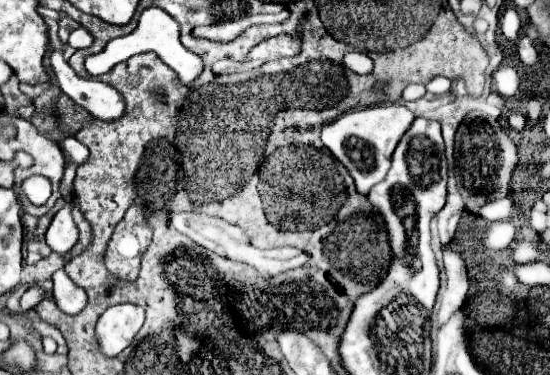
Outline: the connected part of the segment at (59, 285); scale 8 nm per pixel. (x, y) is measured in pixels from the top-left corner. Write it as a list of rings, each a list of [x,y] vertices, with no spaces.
[[[58,269],[52,275],[53,282],[53,298],[56,299],[58,307],[68,313],[68,315],[76,315],[80,313],[86,303],[88,303],[88,295],[82,287],[78,287],[76,283],[70,281],[70,277],[64,273],[64,269]]]

